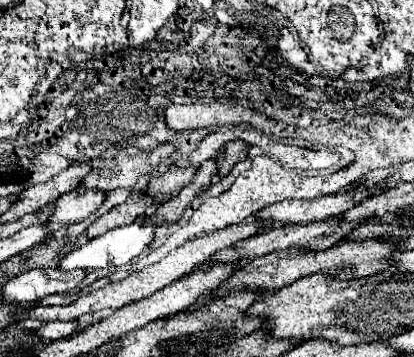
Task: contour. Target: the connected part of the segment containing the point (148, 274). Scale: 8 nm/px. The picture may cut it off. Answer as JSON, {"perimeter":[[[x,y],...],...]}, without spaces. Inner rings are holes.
{"perimeter":[[[242,222],[242,224],[230,224],[226,228],[220,228],[220,230],[214,230],[210,234],[204,234],[204,236],[198,236],[198,238],[192,238],[188,240],[186,244],[182,244],[178,250],[170,252],[166,258],[162,258],[160,262],[136,272],[136,274],[130,274],[126,276],[124,280],[118,280],[118,282],[110,282],[106,284],[104,288],[100,290],[94,290],[90,292],[84,300],[76,300],[74,304],[70,306],[42,306],[42,304],[36,304],[32,306],[24,318],[38,318],[38,320],[74,320],[74,318],[80,318],[82,314],[88,314],[88,312],[96,312],[96,310],[102,310],[102,308],[122,308],[124,304],[128,302],[134,302],[134,300],[142,300],[144,296],[156,292],[158,288],[166,286],[166,284],[172,284],[174,280],[178,280],[180,276],[188,274],[188,272],[194,272],[198,266],[206,264],[216,252],[224,250],[224,248],[230,248],[234,246],[238,240],[244,240],[244,238],[250,238],[266,228],[270,228],[272,222]]]}

